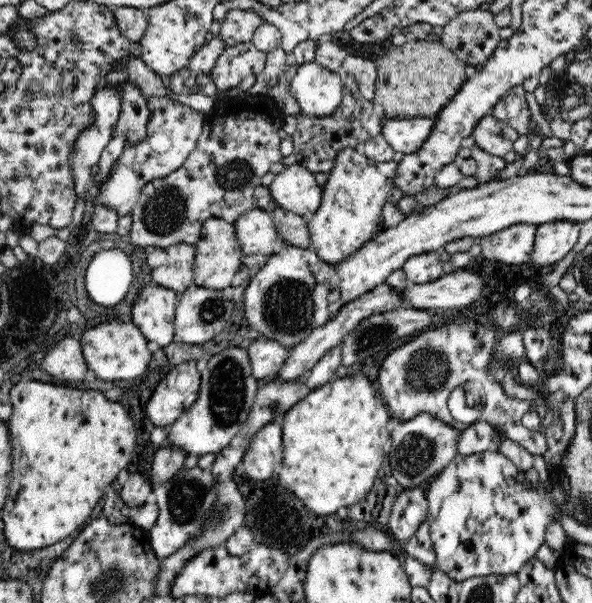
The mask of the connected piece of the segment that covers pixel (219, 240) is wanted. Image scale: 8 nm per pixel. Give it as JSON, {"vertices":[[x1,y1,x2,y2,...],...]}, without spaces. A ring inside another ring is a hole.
{"vertices":[[217,218,204,221,200,228,200,238,194,243,194,248,196,251,193,268,194,284,214,290,224,290,231,286,231,281,239,271,241,258,244,255,236,238,234,224]]}

